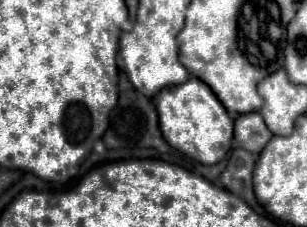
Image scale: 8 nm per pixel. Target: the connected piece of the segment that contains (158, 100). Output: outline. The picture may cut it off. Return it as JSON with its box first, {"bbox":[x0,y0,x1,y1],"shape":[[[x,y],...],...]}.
{"bbox":[155,77,233,165],"shape":[[[191,77],[181,85],[161,89],[155,97],[155,107],[159,113],[159,127],[165,141],[187,157],[205,165],[213,165],[219,163],[231,149],[233,119],[229,117],[221,101],[217,101],[215,93],[201,79]]]}

